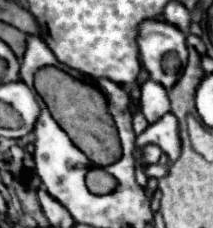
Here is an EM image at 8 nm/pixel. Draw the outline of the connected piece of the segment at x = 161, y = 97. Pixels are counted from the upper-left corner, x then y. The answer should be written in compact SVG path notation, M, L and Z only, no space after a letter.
M146 80L142 84L142 96L140 96L140 110L146 116L146 120L152 124L156 120L160 120L166 112L170 112L170 100L168 100L168 90L154 82L154 80Z

